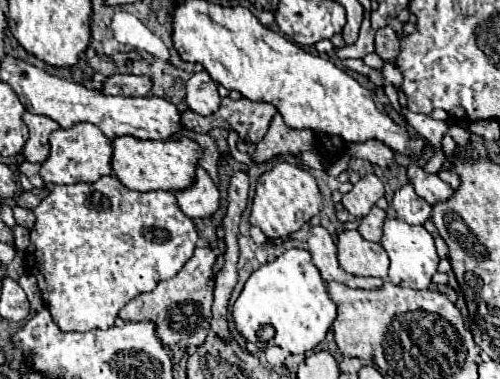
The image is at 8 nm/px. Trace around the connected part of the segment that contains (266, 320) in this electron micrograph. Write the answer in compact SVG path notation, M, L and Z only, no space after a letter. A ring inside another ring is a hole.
M288 249L270 263L256 269L244 285L244 291L232 307L236 329L256 347L278 345L294 355L306 353L324 341L328 329L338 315L336 303L326 291L326 283L312 263L312 255L306 249ZM274 327L272 339L262 339L262 329Z

